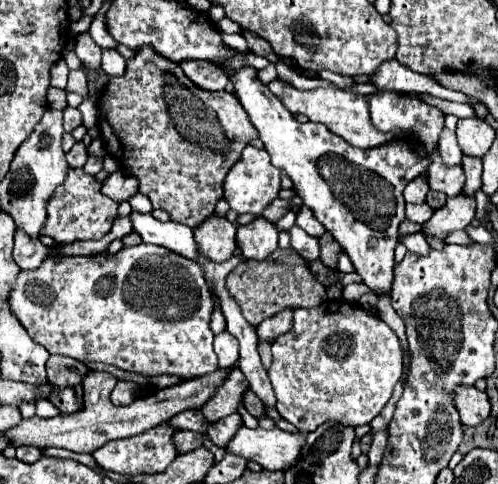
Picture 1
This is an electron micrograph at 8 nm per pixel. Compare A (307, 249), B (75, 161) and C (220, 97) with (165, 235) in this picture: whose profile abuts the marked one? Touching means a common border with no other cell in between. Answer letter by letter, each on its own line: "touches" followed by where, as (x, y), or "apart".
A: apart
B: apart
C: touches (181, 223)

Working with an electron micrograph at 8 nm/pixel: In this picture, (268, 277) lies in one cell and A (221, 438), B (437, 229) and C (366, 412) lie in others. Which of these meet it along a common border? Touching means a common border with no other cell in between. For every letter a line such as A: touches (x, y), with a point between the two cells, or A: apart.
A: apart
B: apart
C: touches (311, 307)

